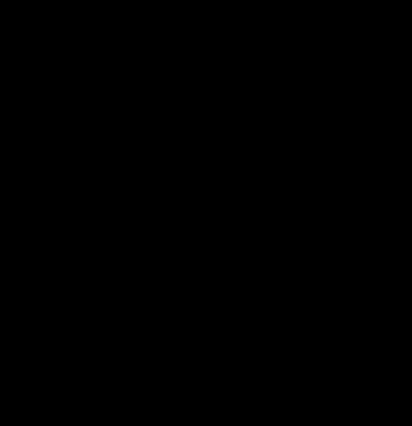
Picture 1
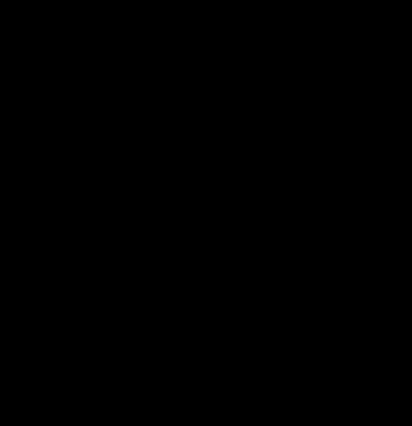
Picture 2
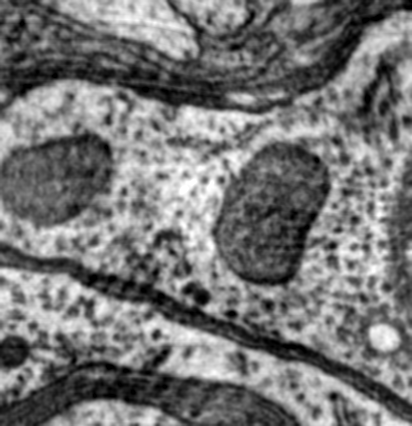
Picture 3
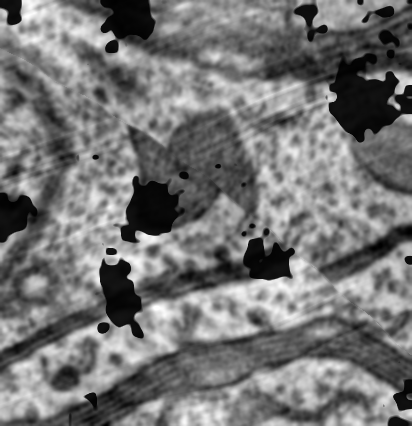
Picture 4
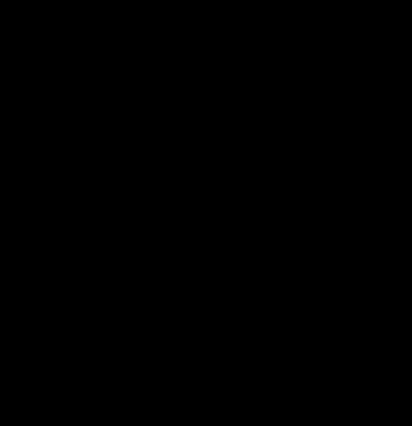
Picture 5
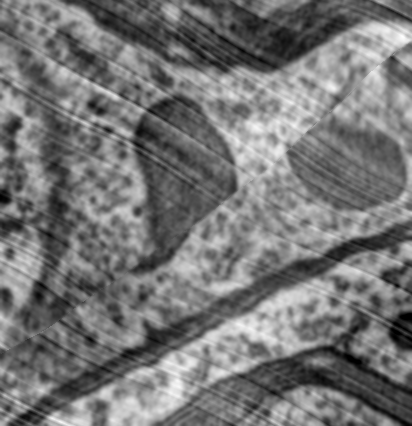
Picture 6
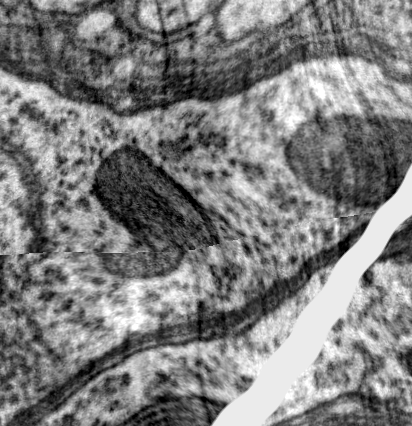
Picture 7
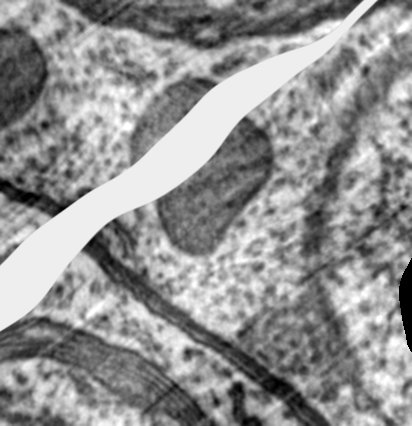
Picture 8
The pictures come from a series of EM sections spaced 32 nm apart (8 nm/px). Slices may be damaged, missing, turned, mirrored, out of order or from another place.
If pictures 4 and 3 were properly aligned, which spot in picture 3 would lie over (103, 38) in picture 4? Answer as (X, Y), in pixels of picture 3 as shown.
(368, 46)

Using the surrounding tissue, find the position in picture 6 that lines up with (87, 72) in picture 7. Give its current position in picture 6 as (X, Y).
(132, 1)

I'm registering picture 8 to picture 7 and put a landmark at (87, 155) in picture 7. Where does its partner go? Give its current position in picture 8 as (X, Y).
(283, 125)

